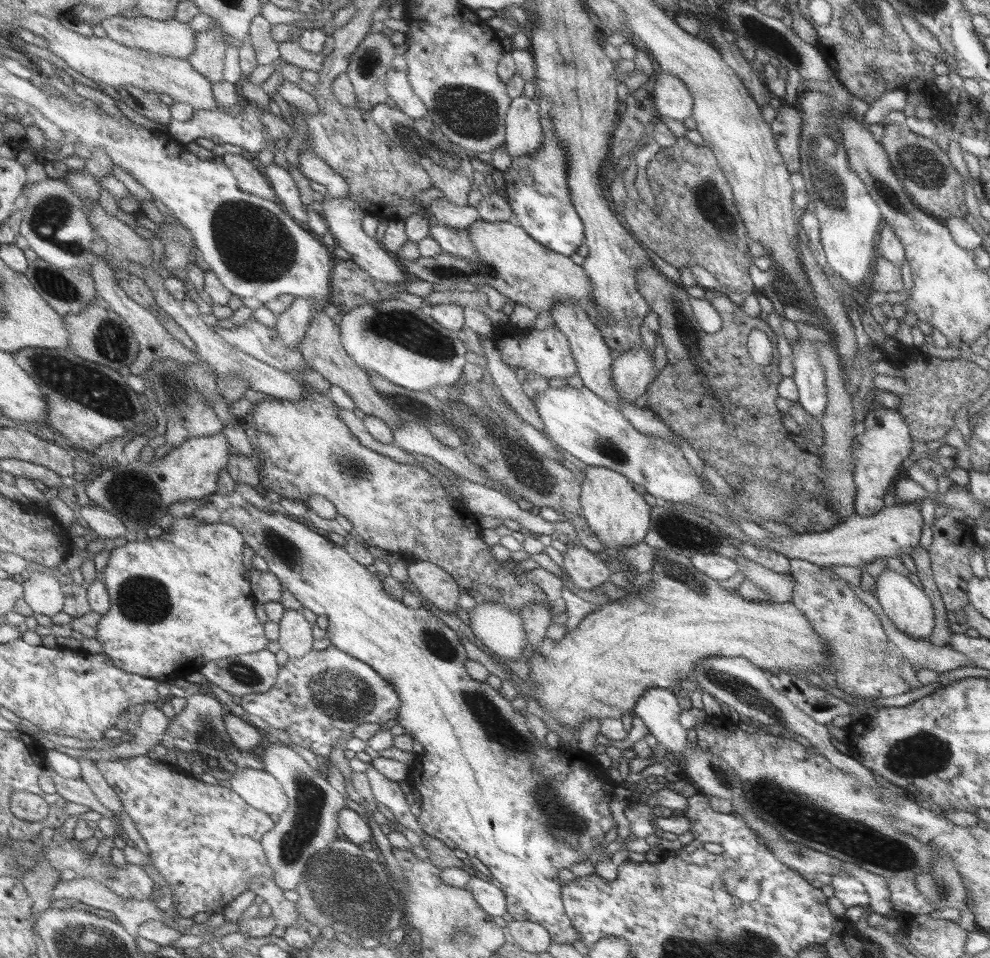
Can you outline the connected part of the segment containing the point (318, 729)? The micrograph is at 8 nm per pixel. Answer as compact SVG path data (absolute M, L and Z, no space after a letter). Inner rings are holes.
M332 644L301 658L289 658L271 690L245 696L239 705L249 715L285 731L294 745L313 750L327 760L335 744L354 737L353 729L363 724L390 725L401 711L397 690L376 668Z

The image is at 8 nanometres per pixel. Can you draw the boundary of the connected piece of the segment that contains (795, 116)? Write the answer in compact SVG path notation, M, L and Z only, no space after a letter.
M787 104L775 109L775 113L773 121L768 125L785 168L793 173L800 167L798 142L801 117L795 108Z

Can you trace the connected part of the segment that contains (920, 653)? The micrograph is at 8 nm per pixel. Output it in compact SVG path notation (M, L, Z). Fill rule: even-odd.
M851 586L853 592L866 604L880 620L886 636L886 642L893 644L905 656L906 662L915 668L927 668L938 675L947 670L962 666L970 666L966 658L955 652L948 644L933 646L927 638L909 638L901 630L895 628L893 623L883 614L878 602L861 587Z

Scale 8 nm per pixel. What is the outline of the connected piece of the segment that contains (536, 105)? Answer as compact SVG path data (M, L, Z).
M536 97L512 99L506 116L506 150L511 157L535 152L545 142L540 103Z

